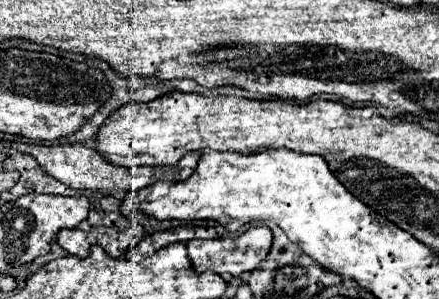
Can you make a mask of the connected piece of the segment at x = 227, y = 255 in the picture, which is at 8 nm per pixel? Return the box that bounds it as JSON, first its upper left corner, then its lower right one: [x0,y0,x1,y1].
[187,225,271,277]

